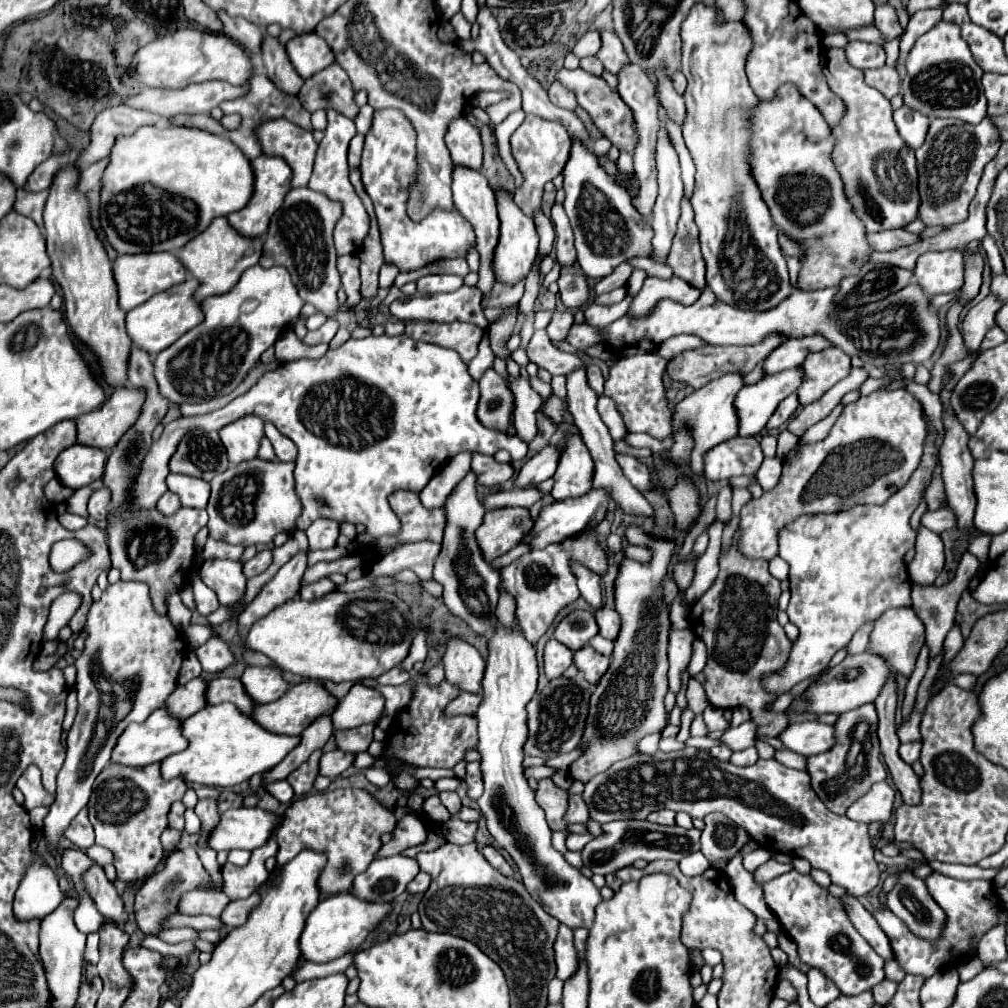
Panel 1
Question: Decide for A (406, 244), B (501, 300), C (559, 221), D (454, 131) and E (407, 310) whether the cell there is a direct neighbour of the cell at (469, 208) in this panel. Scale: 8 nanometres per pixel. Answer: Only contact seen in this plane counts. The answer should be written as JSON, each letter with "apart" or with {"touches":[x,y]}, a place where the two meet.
{"A":{"touches":[469,223]},"B":{"touches":[490,291]},"C":"apart","D":{"touches":[468,167]},"E":{"touches":[479,291]}}

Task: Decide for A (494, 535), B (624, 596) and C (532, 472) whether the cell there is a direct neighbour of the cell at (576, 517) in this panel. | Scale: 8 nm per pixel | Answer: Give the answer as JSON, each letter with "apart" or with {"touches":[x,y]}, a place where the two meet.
{"A":{"touches":[527,532]},"B":"apart","C":"apart"}

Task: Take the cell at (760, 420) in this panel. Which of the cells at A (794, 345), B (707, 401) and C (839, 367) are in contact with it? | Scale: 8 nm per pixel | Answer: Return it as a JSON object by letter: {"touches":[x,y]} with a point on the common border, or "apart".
{"A":{"touches":[782,370]},"B":{"touches":[736,409]},"C":{"touches":[804,378]}}

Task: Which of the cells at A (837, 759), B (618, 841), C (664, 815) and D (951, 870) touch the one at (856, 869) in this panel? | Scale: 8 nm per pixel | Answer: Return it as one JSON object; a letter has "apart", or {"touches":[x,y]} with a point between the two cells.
{"A":{"touches":[820,798]},"B":{"touches":[624,820]},"C":{"touches":[660,809]},"D":"apart"}

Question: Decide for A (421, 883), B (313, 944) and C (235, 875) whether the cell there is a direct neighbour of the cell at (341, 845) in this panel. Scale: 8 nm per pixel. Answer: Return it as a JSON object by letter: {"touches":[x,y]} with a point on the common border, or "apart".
{"A":"apart","B":{"touches":[337,893]},"C":{"touches":[277,844]}}

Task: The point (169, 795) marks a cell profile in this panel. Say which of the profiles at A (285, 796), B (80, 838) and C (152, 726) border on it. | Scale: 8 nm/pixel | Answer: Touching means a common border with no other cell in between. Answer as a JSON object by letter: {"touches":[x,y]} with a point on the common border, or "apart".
{"A":"apart","B":{"touches":[91,825]},"C":{"touches":[132,766]}}

